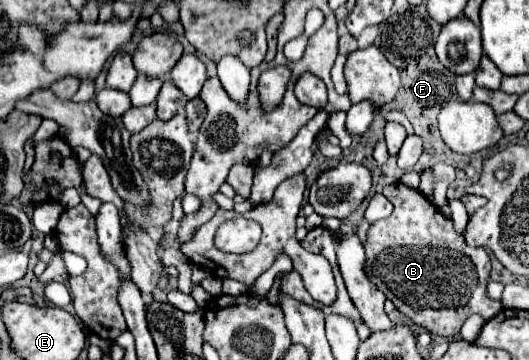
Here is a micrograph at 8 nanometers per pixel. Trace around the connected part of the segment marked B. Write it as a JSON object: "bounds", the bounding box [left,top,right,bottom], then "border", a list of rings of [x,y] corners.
{"bounds":[364,183,500,339],"border":[[[394,183],[384,187],[384,195],[394,205],[394,211],[390,217],[370,225],[364,249],[366,275],[386,299],[416,325],[450,339],[460,339],[460,327],[472,313],[482,315],[486,321],[498,315],[500,301],[492,301],[486,295],[488,253],[482,247],[470,247],[464,233],[458,235],[454,231],[452,219],[430,205],[420,191]]]}

